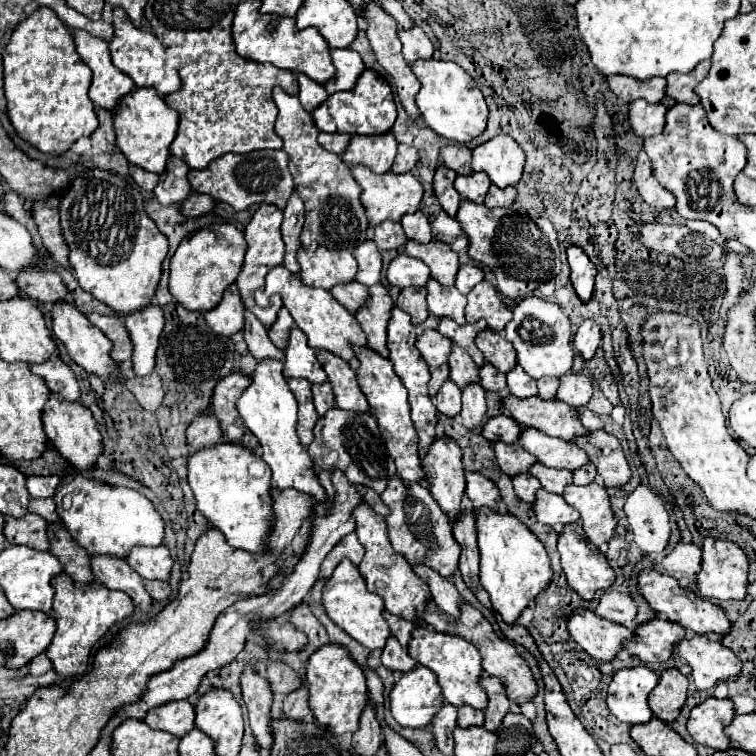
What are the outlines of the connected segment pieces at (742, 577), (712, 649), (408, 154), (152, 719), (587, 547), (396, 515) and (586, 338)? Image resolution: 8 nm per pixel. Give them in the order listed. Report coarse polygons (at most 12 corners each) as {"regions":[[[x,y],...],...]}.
{"regions":[[[706,538],[696,586],[704,598],[742,600],[748,558]],[[704,634],[684,636],[676,652],[698,690],[738,676],[730,648]],[[398,144],[392,164],[394,174],[410,172],[418,162],[412,146]],[[190,700],[166,702],[144,722],[182,738],[194,728]],[[578,522],[558,536],[568,586],[584,600],[612,586],[614,570]],[[392,476],[380,496],[356,486],[386,518],[410,566],[450,578],[460,546],[420,482]],[[586,320],[574,334],[574,348],[592,360],[602,340],[600,326]]]}

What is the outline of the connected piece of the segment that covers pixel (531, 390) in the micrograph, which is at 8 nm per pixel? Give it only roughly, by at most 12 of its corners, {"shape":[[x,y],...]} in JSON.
{"shape":[[514,366],[508,374],[508,392],[518,398],[536,396],[536,382]]}

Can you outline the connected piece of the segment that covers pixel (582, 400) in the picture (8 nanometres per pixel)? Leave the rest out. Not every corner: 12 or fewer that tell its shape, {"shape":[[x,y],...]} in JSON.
{"shape":[[564,374],[556,398],[572,408],[586,406],[592,382],[580,374]]}

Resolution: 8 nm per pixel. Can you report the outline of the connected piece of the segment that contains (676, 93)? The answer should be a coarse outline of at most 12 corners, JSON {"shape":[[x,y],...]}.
{"shape":[[710,62],[690,74],[666,76],[666,96],[698,104],[696,84],[708,74]]}

